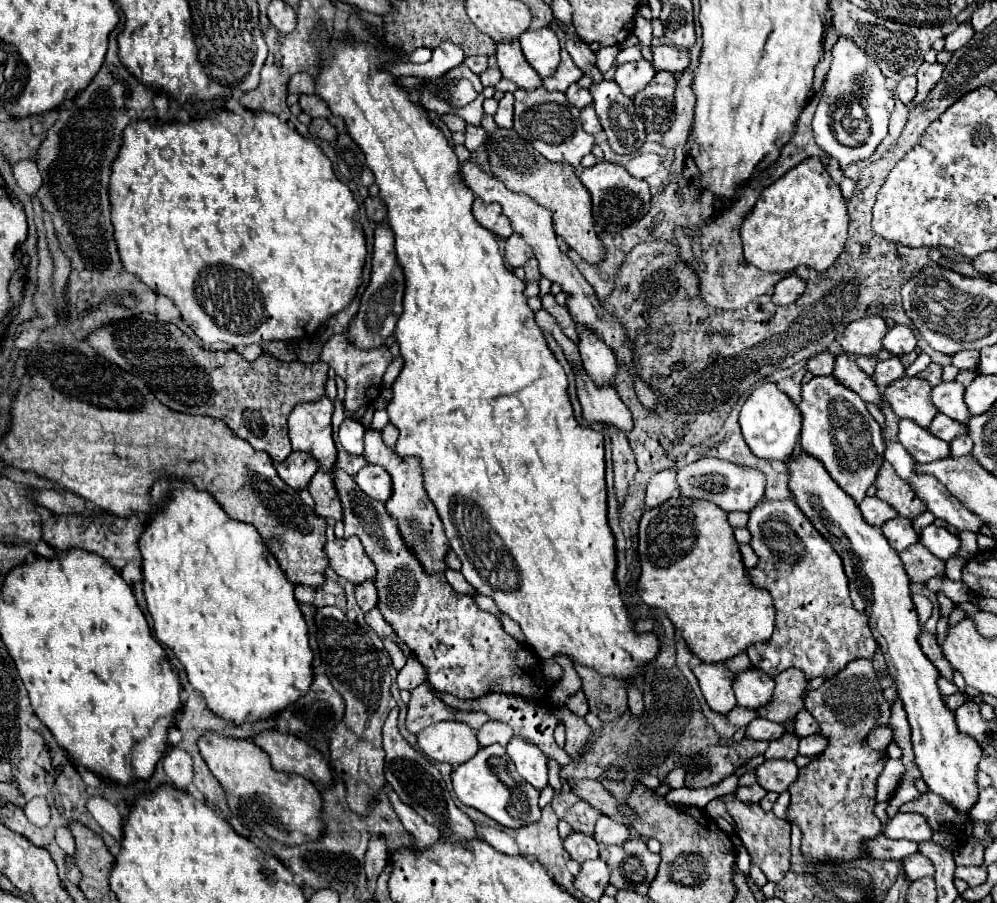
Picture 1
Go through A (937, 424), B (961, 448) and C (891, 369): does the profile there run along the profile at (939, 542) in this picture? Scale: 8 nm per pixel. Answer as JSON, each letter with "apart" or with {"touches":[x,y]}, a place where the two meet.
{"A":"apart","B":"apart","C":"apart"}

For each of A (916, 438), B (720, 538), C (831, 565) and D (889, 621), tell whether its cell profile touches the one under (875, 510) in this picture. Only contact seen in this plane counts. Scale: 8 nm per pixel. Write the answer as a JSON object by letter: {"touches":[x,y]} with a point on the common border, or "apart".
{"A":"apart","B":"apart","C":"apart","D":{"touches":[865,519]}}

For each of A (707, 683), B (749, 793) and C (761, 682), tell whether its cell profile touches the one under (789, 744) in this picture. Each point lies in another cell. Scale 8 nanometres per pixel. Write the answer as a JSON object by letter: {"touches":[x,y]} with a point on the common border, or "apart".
{"A":"apart","B":"apart","C":"apart"}

